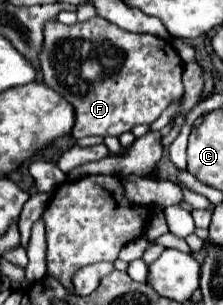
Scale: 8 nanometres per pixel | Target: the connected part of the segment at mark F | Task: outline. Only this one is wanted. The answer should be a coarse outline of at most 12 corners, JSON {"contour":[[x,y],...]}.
{"contour":[[102,17],[44,27],[74,139],[120,137],[184,95],[170,41]]}

